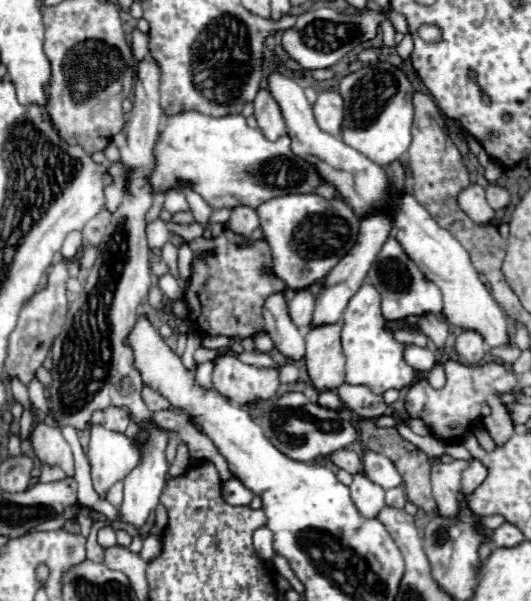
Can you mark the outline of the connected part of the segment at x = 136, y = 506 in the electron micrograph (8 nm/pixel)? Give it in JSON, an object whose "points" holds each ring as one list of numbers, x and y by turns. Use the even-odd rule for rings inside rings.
{"points":[[142,422,140,428,148,430,144,436,146,438,146,444,150,444,142,456,142,462,124,478,124,502,120,506,120,520,126,522,126,524,132,524,134,528,142,528,150,516,150,512,156,510,158,506,158,500,160,500,160,494,164,490,164,484,166,484,166,472,168,472,168,462,166,462,166,456,164,456,164,450,166,450,166,432,160,430,154,422]]}

